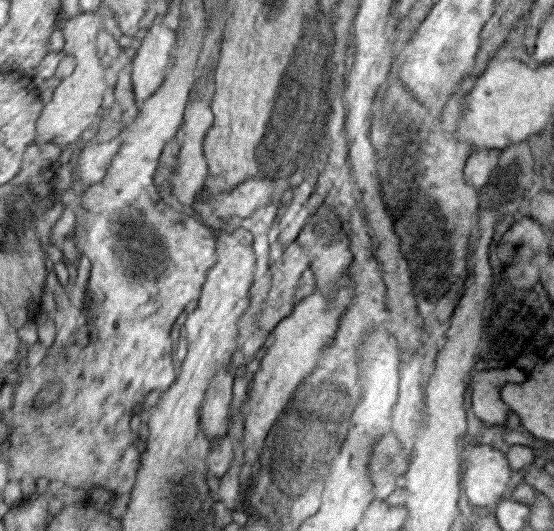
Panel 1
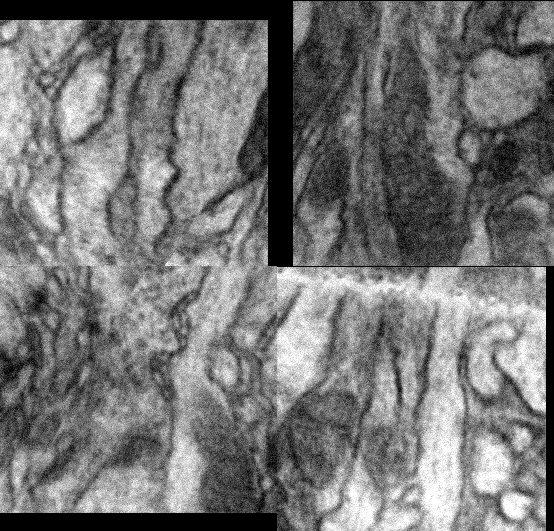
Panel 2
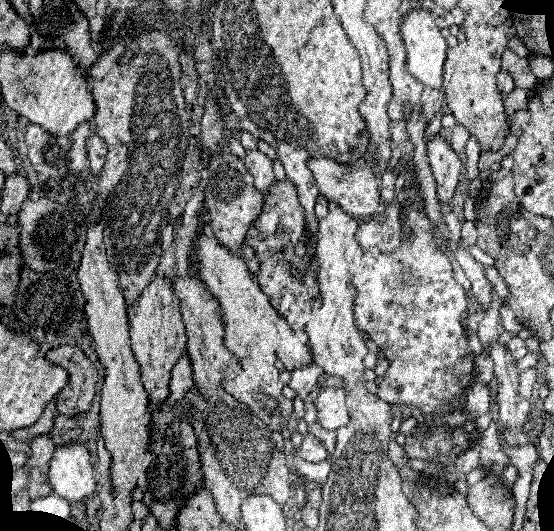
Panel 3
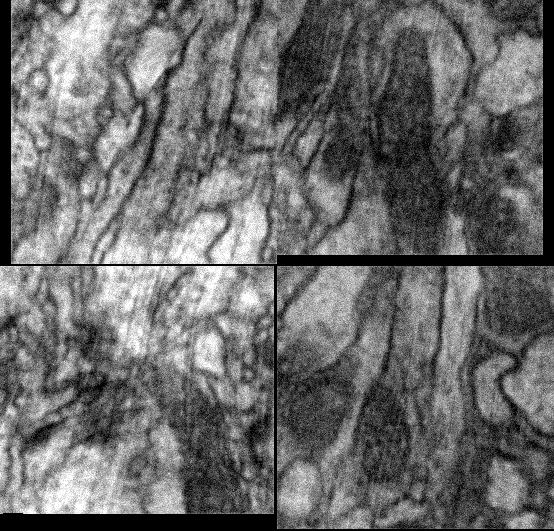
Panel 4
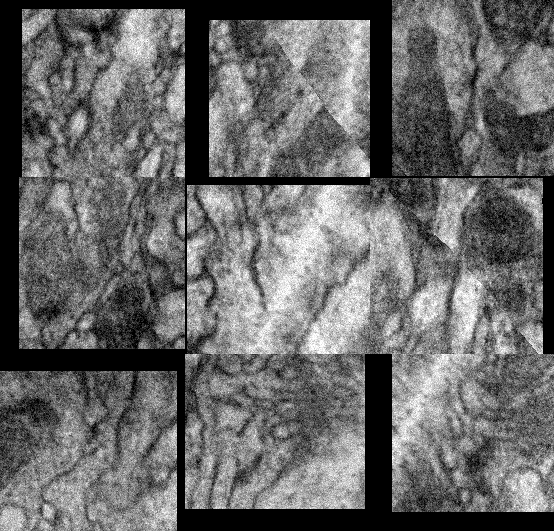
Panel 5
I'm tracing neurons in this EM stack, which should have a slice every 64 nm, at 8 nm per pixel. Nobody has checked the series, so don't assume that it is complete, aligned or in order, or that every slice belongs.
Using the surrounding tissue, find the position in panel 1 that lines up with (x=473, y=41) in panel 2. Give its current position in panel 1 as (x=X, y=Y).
(x=488, y=57)

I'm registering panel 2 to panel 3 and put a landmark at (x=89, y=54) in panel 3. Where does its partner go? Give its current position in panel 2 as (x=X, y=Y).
(x=464, y=49)

